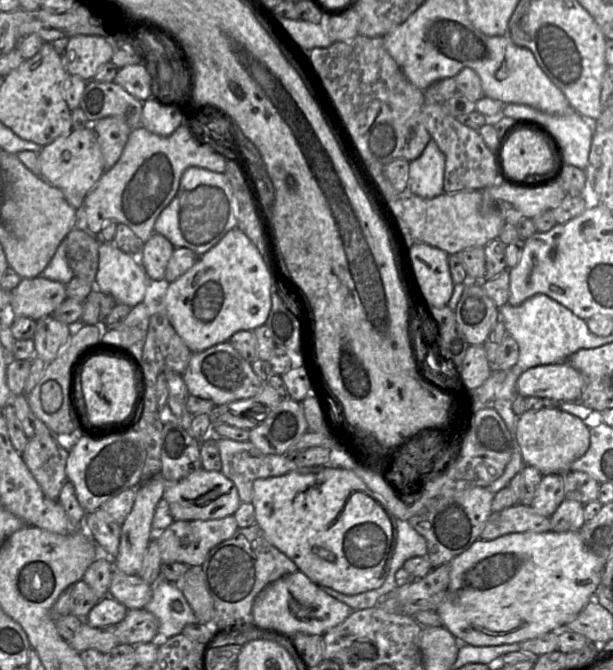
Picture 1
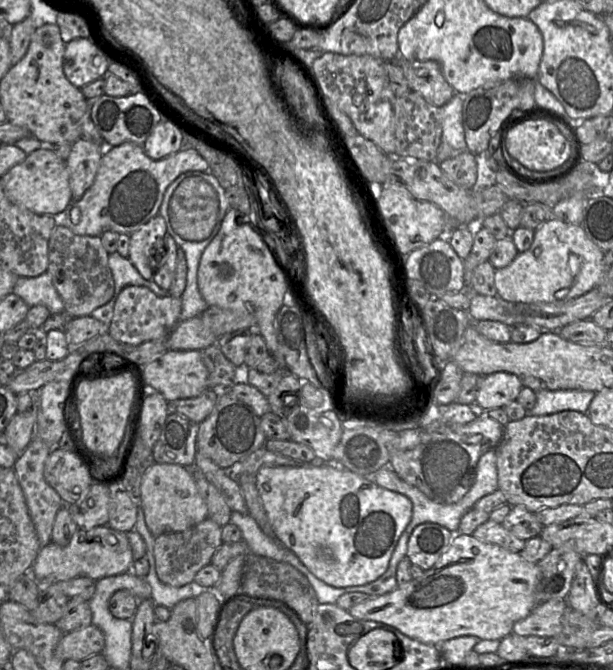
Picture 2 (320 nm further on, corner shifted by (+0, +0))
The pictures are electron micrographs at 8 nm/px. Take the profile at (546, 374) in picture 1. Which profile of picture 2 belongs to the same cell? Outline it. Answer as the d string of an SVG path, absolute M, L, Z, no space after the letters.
M495 372L480 378L475 402L483 409L504 408L515 401L523 388L521 380L509 372Z

